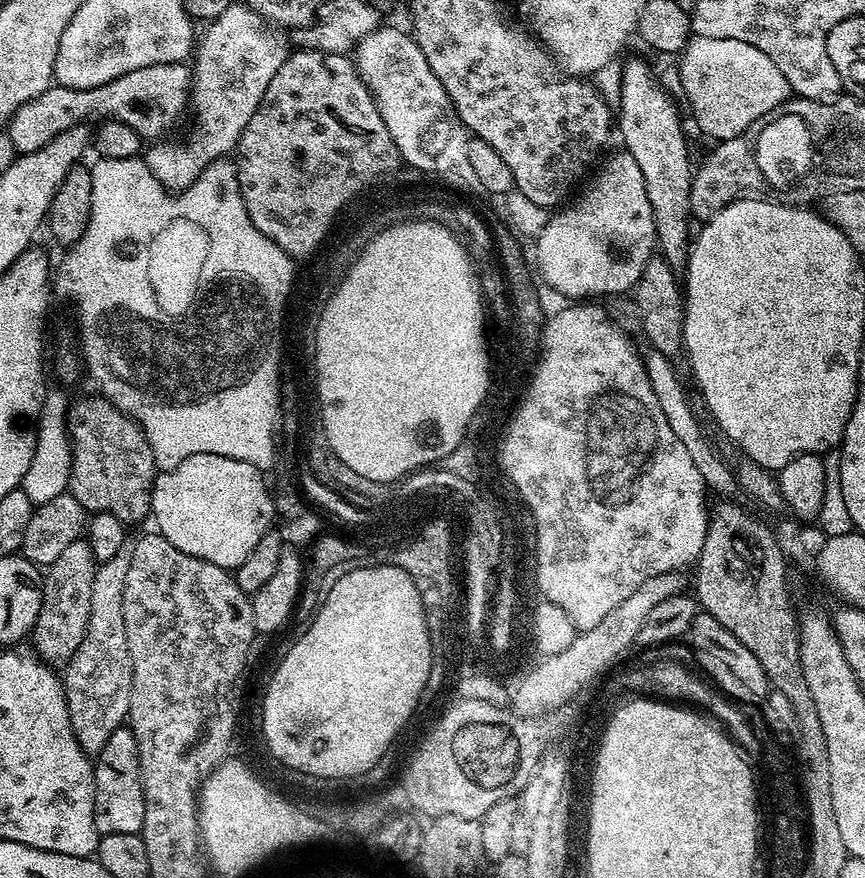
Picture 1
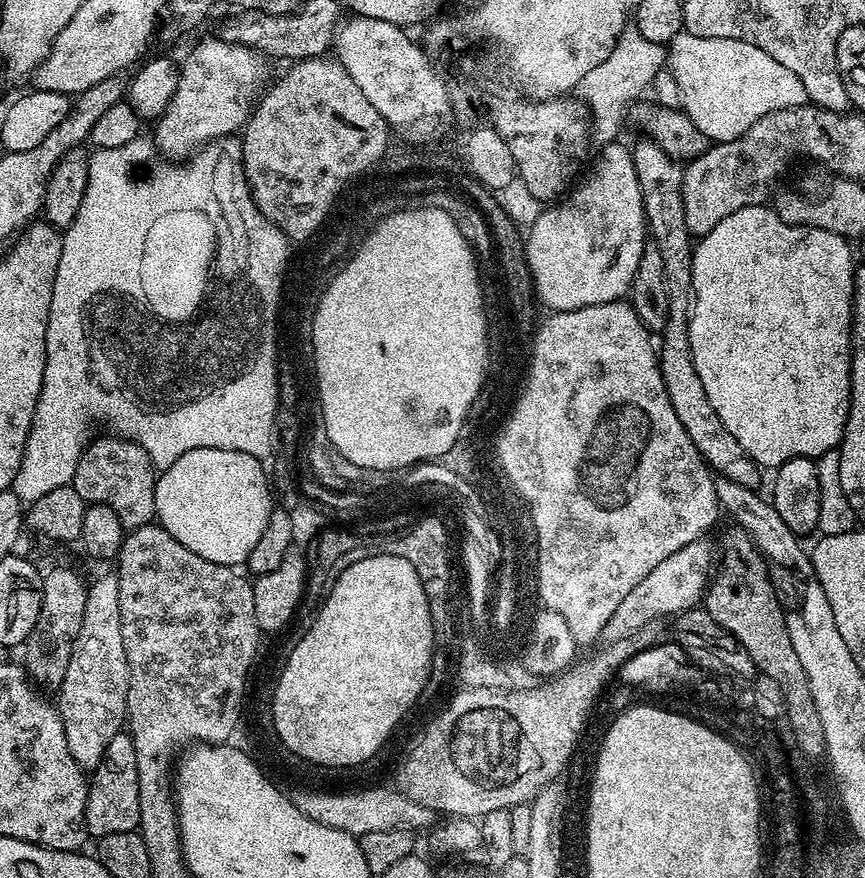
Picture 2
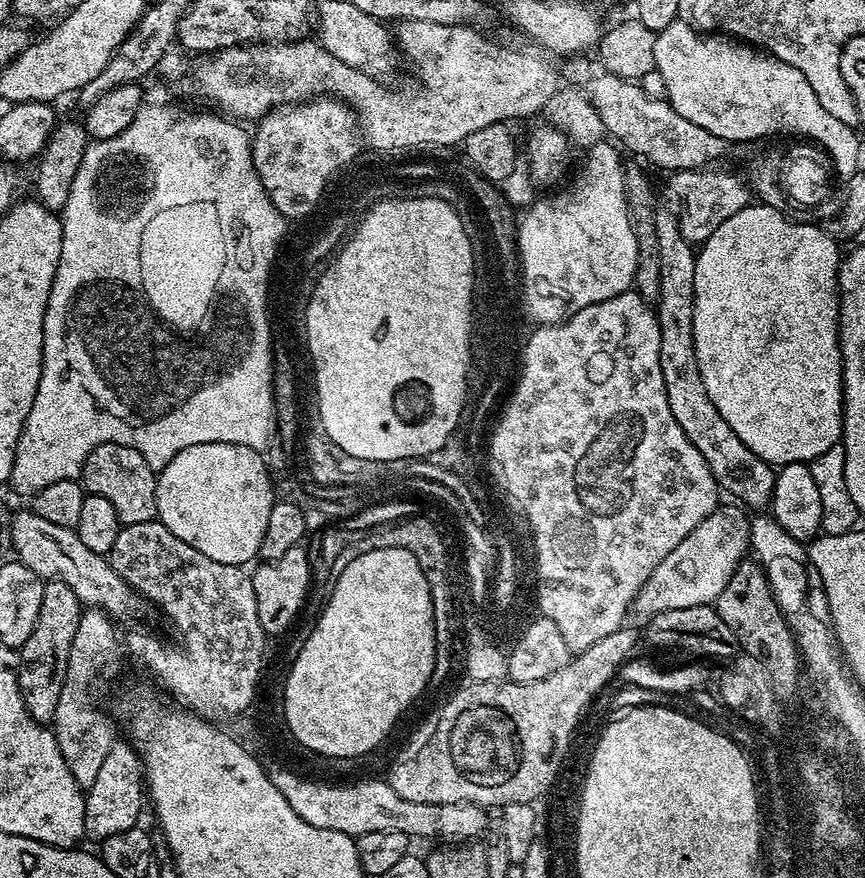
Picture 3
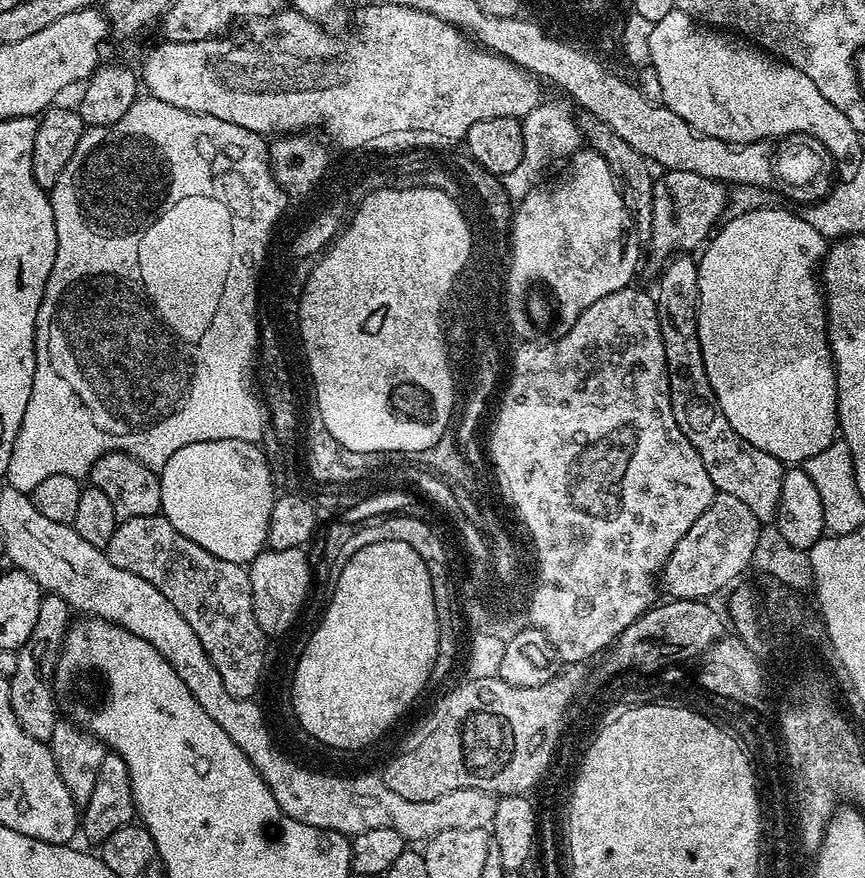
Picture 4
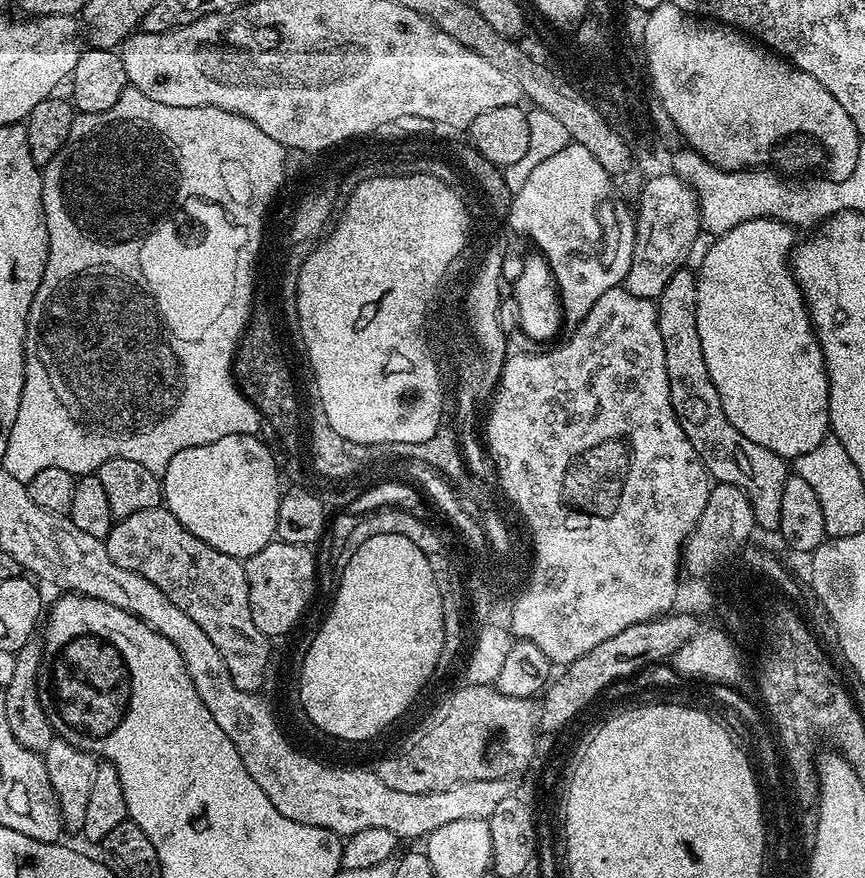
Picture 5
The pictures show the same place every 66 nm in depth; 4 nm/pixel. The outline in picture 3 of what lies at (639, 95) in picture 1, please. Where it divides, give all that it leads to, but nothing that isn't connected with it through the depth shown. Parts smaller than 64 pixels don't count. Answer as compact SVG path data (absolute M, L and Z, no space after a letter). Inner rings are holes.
M657 211L654 230L658 234L661 270L660 294L654 307L660 327L662 382L666 382L670 411L678 421L678 426L682 426L682 434L694 442L694 450L706 458L717 485L723 491L725 488L733 496L729 497L745 509L767 509L772 502L776 481L773 465L758 458L758 454L754 454L754 450L750 450L750 446L746 446L746 442L742 442L742 438L738 438L738 434L726 426L726 418L722 418L722 414L718 414L718 406L710 402L710 394L706 394L706 382L702 382L702 370L698 370L698 358L694 350L694 245L683 236L675 211Z

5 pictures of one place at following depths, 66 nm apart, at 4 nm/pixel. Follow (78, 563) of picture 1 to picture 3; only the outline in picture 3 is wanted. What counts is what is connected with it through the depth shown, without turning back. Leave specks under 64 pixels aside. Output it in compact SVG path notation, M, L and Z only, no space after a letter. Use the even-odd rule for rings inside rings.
M50 580L45 583L42 610L38 610L38 622L34 622L30 638L26 638L26 642L18 649L20 667L16 672L22 702L38 724L51 725L54 718L54 706L58 706L58 697L62 694L70 646L74 642L74 630L78 630L81 611L80 599L74 594L74 590L70 590L70 586L66 586L66 582Z

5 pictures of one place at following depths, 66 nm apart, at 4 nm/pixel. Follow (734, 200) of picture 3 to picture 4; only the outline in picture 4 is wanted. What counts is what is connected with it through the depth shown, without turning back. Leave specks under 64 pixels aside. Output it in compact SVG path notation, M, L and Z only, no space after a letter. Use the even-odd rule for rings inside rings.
M667 171L664 177L659 177L654 182L654 186L652 236L648 241L648 248L652 250L653 256L662 262L674 253L692 252L696 247L699 249L709 239L727 211L727 187L721 181L704 178L692 171ZM654 236L658 236L660 240L656 240Z

